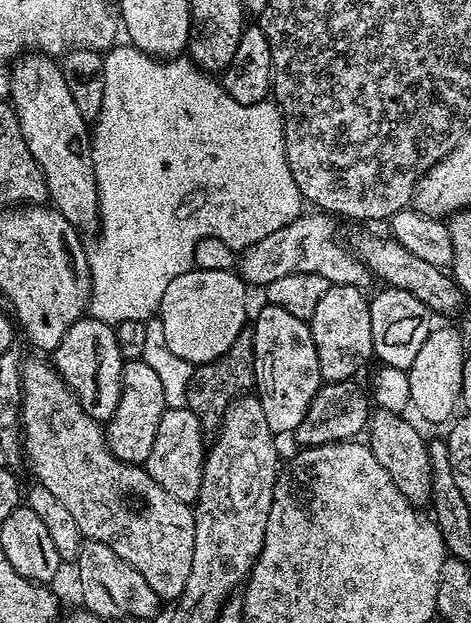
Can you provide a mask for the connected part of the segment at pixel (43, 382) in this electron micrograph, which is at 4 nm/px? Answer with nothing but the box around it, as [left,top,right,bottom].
[19,361,195,600]

